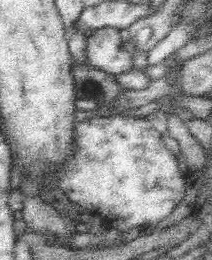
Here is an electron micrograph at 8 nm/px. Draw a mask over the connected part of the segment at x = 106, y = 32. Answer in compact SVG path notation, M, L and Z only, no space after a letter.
M100 27L86 35L86 65L113 76L130 71L132 55L122 49L118 31L116 27Z

